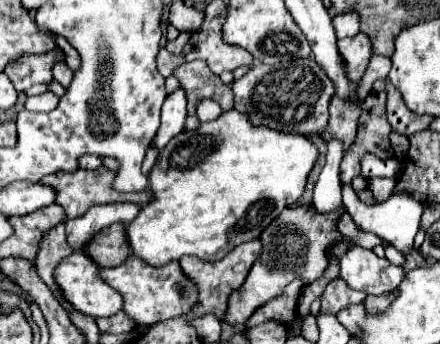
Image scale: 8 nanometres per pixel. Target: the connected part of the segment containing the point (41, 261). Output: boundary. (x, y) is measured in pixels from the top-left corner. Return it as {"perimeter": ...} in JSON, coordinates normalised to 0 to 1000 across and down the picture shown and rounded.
{"perimeter":[[[132,651],[127,663],[118,663],[91,709],[91,733],[82,744],[82,785],[91,797],[91,808],[105,820],[105,831],[127,855],[127,866],[136,872],[136,884],[145,884],[150,907],[168,907],[168,890],[155,890],[155,878],[145,878],[136,837],[127,831],[127,762],[136,762],[136,750],[159,744],[164,727],[150,703],[150,680],[145,680],[145,651]]]}

